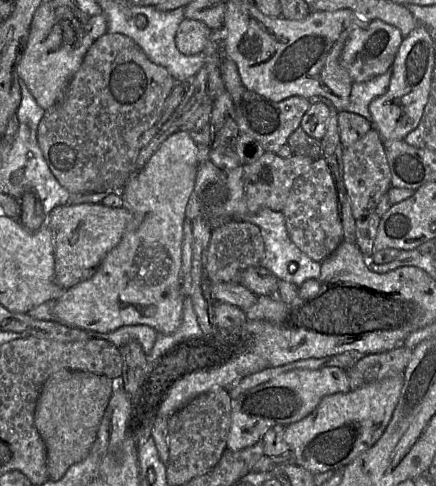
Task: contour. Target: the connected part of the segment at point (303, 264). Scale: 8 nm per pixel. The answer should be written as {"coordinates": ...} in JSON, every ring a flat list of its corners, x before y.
{"coordinates":[[264,208,254,214,233,216,231,220,249,222,259,228,264,241,264,254,259,266,269,270,278,279,300,286,304,281,320,275,321,263,305,255,289,238,282,212]]}

